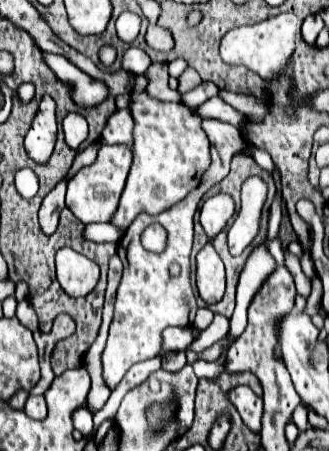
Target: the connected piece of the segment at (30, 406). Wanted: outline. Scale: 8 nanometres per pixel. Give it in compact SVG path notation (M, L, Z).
M29 396L25 404L25 414L33 420L43 420L47 416L47 406L43 396Z

